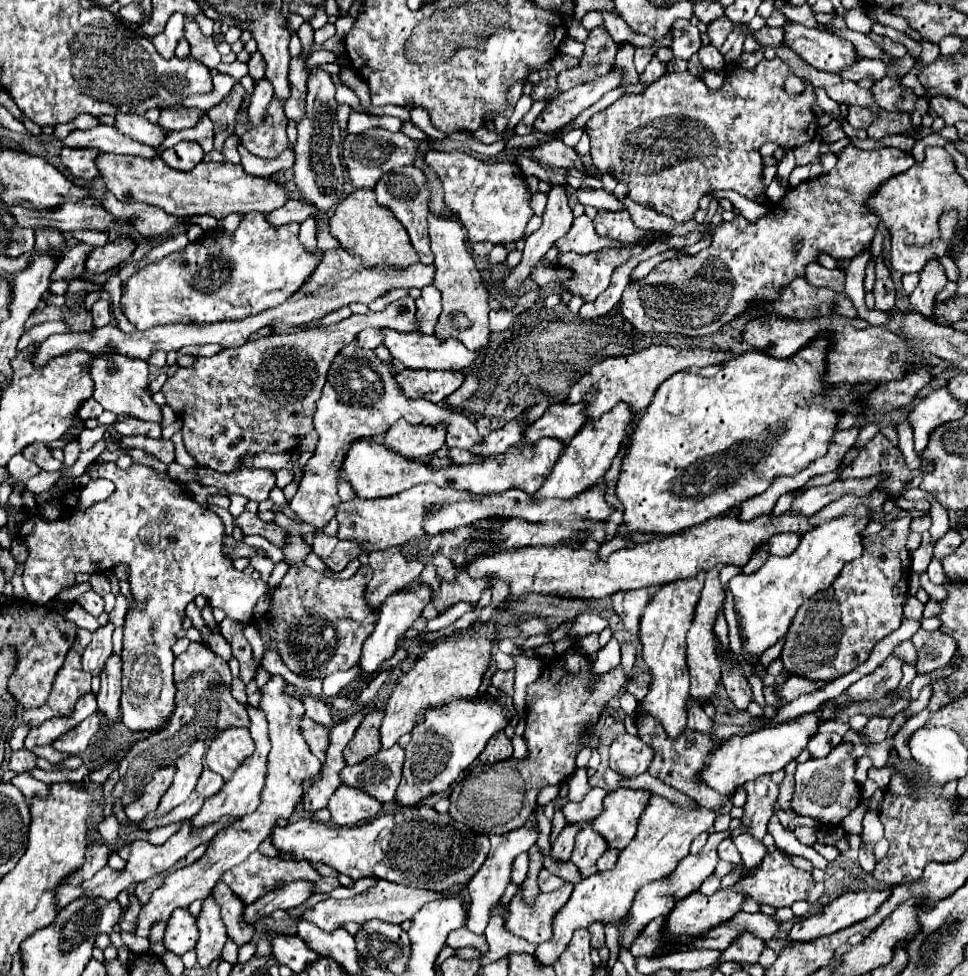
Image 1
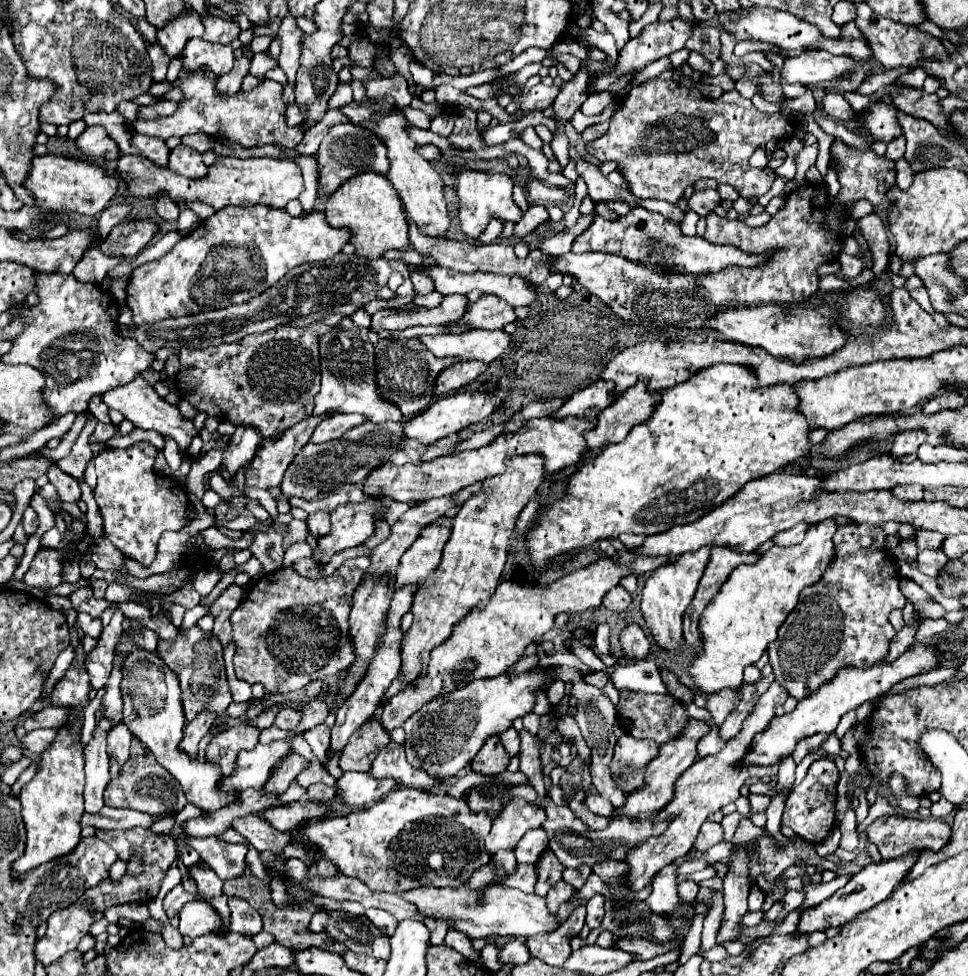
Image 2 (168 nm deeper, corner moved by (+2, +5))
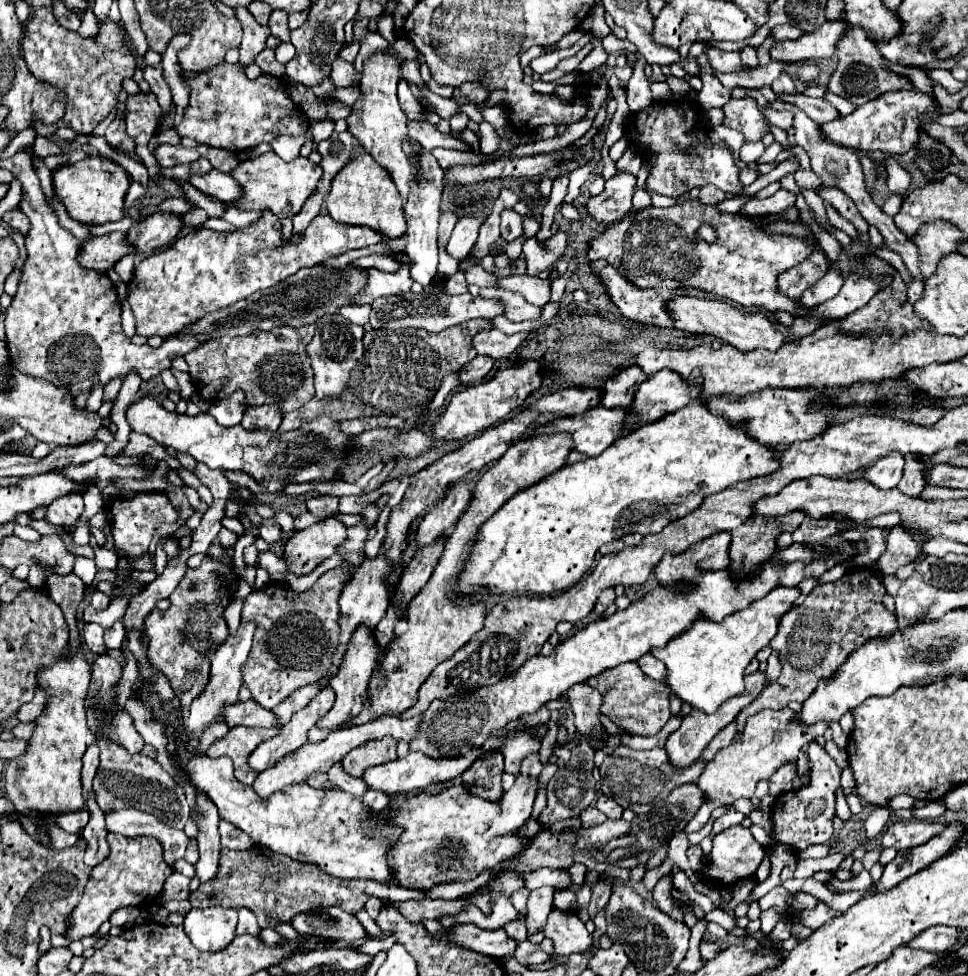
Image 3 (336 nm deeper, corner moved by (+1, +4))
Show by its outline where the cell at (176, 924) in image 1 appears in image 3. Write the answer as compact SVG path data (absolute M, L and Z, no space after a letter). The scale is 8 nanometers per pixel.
M192 908L184 918L184 930L198 950L224 950L236 936L238 914L234 908Z

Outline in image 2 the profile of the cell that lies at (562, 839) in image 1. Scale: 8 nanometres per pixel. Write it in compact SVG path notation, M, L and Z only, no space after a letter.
M545 851L545 853L539 857L539 863L537 863L539 877L537 877L535 893L541 895L541 897L545 897L547 891L549 891L557 881L561 881L563 869L565 869L565 867L559 863L559 859L557 859L551 851Z

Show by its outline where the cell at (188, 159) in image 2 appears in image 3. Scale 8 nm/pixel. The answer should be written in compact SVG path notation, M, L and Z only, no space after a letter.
M210 170L204 176L194 174L192 184L198 190L202 190L204 194L208 194L212 198L218 198L220 202L234 202L242 194L236 180L230 174L224 174L224 172L218 172L218 170Z

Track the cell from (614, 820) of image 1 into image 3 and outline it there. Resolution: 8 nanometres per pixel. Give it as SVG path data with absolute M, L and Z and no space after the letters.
M754 672L750 676L744 676L744 682L746 682L746 688L744 688L744 694L738 694L736 698L730 698L728 702L724 702L724 706L720 706L720 710L716 710L716 714L696 714L696 710L692 710L688 716L684 716L682 720L682 726L672 732L666 740L666 752L668 752L668 758L672 762L672 766L676 768L686 768L690 766L692 762L698 760L698 756L702 754L702 750L710 744L710 740L724 728L728 726L736 714L748 706L752 700L756 700L756 696L762 692L764 684L766 684L766 674L764 672Z

